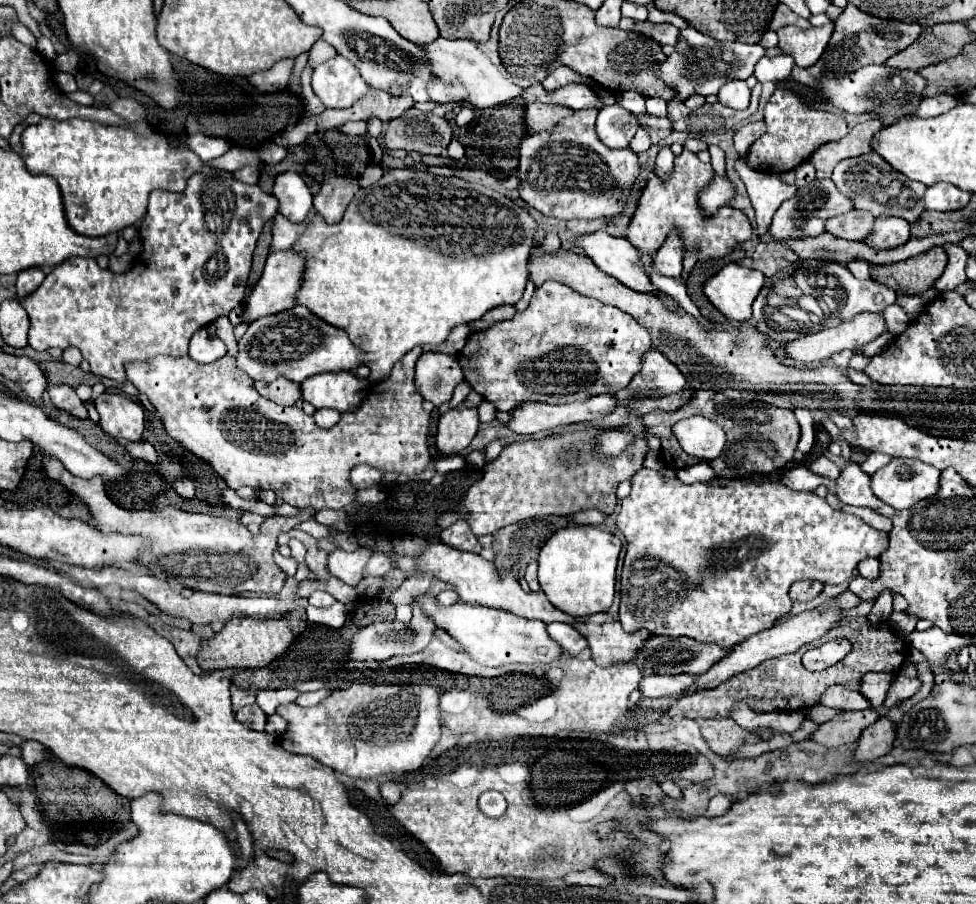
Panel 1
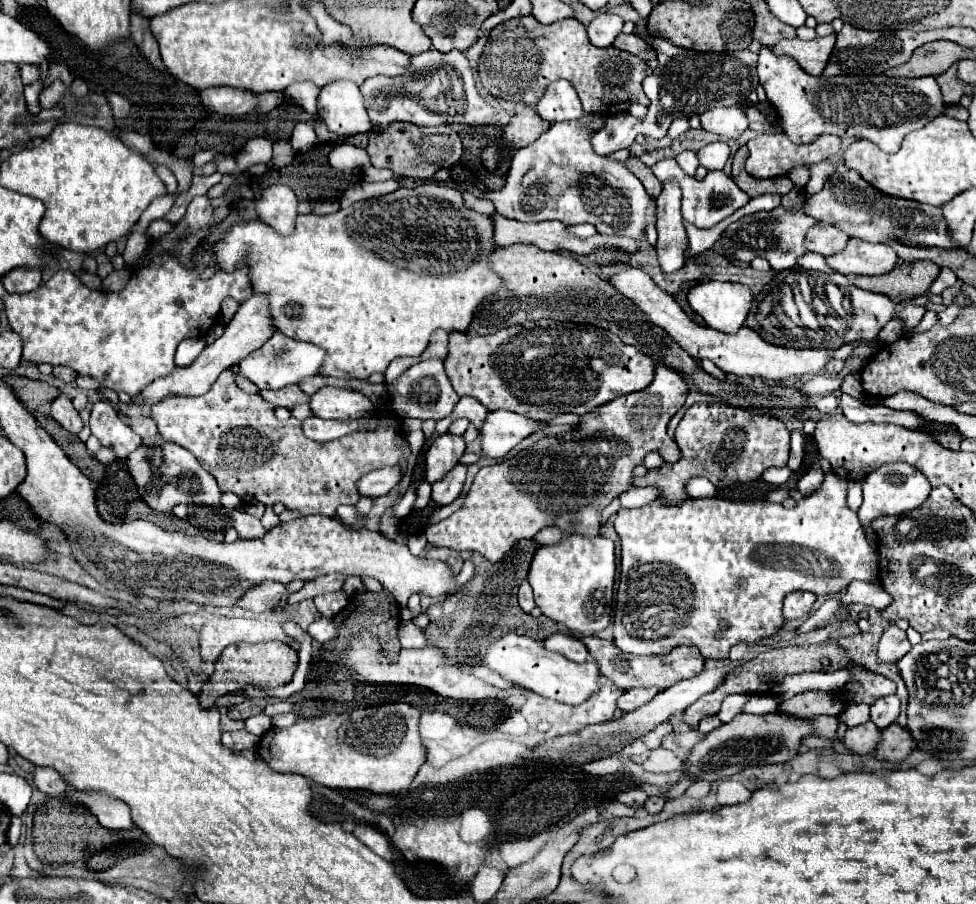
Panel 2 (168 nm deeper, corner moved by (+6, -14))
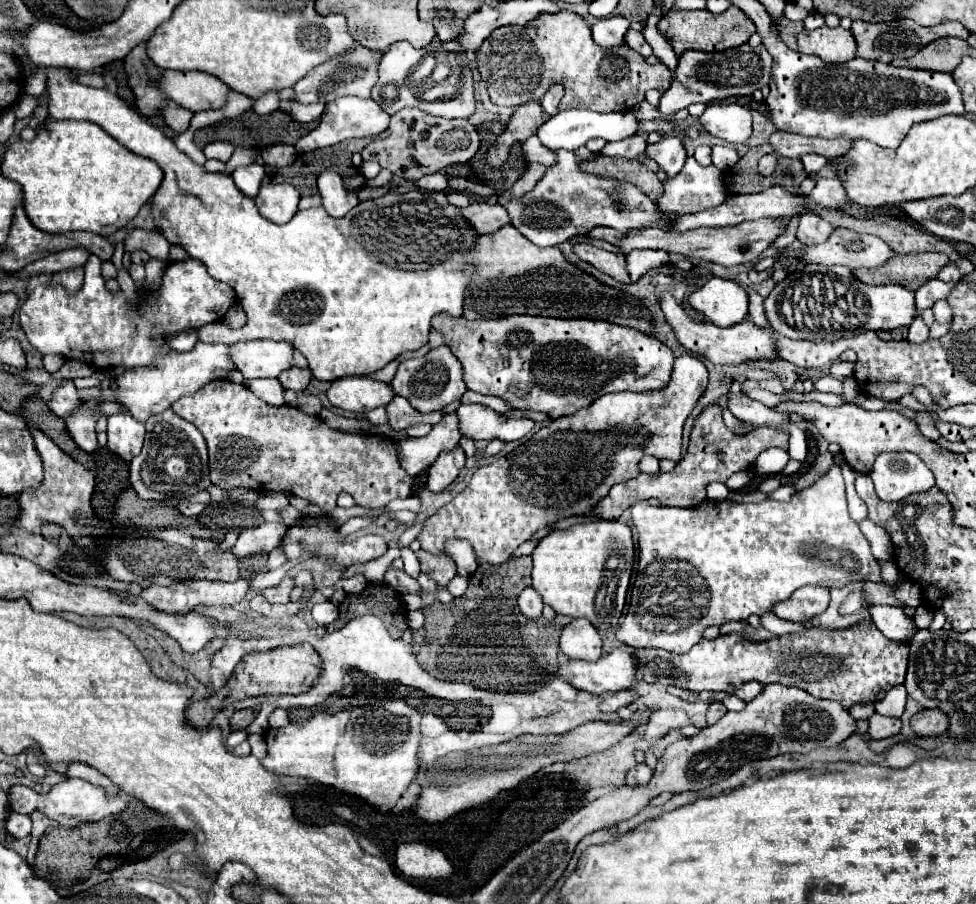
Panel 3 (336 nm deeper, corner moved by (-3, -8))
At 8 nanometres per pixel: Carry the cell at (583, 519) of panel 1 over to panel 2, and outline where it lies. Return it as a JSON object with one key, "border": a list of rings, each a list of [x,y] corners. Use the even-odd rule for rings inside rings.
{"border":[[[547,527],[547,529],[541,529],[537,535],[535,535],[535,541],[539,545],[551,545],[551,543],[561,543],[563,541],[563,531],[559,527]]]}

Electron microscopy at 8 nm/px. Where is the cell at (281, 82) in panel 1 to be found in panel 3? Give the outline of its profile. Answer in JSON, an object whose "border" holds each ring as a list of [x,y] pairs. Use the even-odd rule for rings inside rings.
{"border":[[[168,69],[168,71],[162,71],[162,77],[158,79],[156,87],[160,87],[168,99],[172,99],[174,103],[178,103],[180,107],[192,113],[222,107],[226,101],[226,95],[230,93],[230,89],[218,77],[206,75],[204,71],[170,71]]]}

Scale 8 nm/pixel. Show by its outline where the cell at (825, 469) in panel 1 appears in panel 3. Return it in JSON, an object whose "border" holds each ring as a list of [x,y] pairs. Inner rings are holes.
{"border":[[[826,451],[826,453],[822,453],[818,459],[816,459],[816,463],[814,463],[814,467],[806,473],[806,475],[802,475],[798,481],[796,481],[796,489],[800,491],[800,489],[804,489],[804,487],[810,487],[814,481],[818,481],[830,467],[832,467],[832,463],[834,463],[834,457],[832,457],[832,453],[830,451]]]}

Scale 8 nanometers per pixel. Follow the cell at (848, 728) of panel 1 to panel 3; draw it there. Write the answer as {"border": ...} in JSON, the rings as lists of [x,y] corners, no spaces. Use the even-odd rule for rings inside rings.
{"border":[[[874,713],[870,717],[870,737],[872,739],[884,739],[884,737],[894,737],[900,733],[900,727],[902,727],[902,721],[896,719],[896,717],[884,717],[880,713]]]}

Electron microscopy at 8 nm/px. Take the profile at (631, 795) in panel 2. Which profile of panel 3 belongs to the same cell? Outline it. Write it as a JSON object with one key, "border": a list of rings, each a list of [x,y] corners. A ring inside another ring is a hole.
{"border":[[[636,765],[628,775],[626,775],[626,785],[634,787],[634,785],[642,785],[642,783],[648,783],[652,777],[652,769],[648,765]]]}

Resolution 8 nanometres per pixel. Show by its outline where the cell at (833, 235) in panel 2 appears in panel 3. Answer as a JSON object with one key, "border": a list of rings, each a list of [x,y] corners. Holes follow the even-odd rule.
{"border":[[[804,213],[804,215],[800,215],[796,239],[802,245],[822,243],[822,241],[826,241],[830,237],[832,231],[834,231],[834,227],[830,223],[826,223],[822,217],[818,217],[814,213]]]}

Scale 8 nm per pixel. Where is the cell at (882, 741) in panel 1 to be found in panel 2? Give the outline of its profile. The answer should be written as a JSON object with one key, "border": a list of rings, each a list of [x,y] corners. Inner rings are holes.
{"border":[[[893,723],[885,729],[881,729],[881,741],[879,747],[875,749],[875,757],[879,761],[889,761],[889,763],[901,763],[911,749],[915,747],[911,735],[907,733],[905,727]]]}

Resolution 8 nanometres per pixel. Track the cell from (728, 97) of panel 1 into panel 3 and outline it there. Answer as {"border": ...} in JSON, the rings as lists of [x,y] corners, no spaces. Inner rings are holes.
{"border":[[[706,105],[704,113],[698,117],[700,125],[714,137],[726,143],[738,145],[746,143],[752,133],[752,113],[742,105]]]}

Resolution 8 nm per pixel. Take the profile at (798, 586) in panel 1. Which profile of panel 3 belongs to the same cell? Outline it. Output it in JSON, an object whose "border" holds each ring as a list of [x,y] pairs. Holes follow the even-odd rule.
{"border":[[[806,585],[796,589],[790,599],[776,603],[772,607],[772,613],[780,619],[794,621],[794,623],[808,623],[812,617],[826,611],[830,603],[830,591],[826,587]]]}

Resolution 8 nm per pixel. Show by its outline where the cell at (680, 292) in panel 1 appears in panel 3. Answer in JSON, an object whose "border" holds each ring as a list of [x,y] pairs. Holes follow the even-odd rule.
{"border":[[[737,381],[732,383],[730,391],[728,391],[728,411],[746,423],[754,423],[754,425],[766,425],[766,423],[776,423],[782,425],[784,429],[788,427],[788,415],[784,413],[772,413],[770,407],[746,397],[742,393],[741,384]]]}

